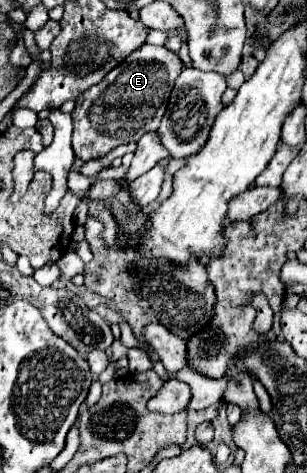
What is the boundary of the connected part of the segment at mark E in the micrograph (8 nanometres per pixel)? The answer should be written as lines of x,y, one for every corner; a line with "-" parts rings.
143,44
125,64
119,64
99,84
77,98
73,110
73,150
81,160
97,160
113,148
137,142
143,134
155,132
167,110
167,100
177,76
183,70
179,56
167,48

